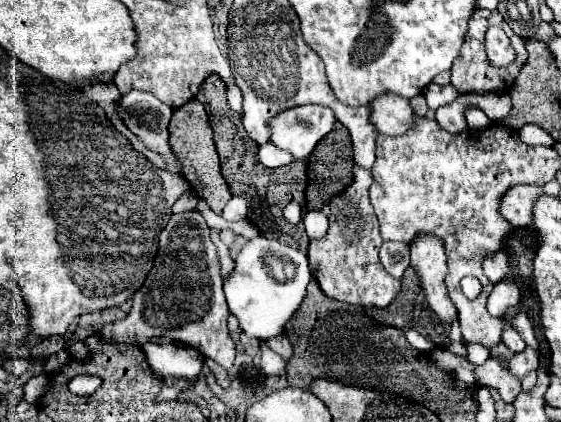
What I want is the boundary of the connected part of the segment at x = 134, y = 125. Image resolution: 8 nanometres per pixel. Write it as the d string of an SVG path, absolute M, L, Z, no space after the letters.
M132 90L124 96L120 96L120 100L116 102L116 114L120 116L120 120L126 124L126 128L136 134L144 146L156 154L160 154L166 162L166 172L176 174L176 176L184 176L182 172L182 164L180 160L174 156L174 152L170 150L170 142L168 142L168 124L170 124L170 116L172 116L172 108L162 104L154 94L150 92L142 92L142 90Z

